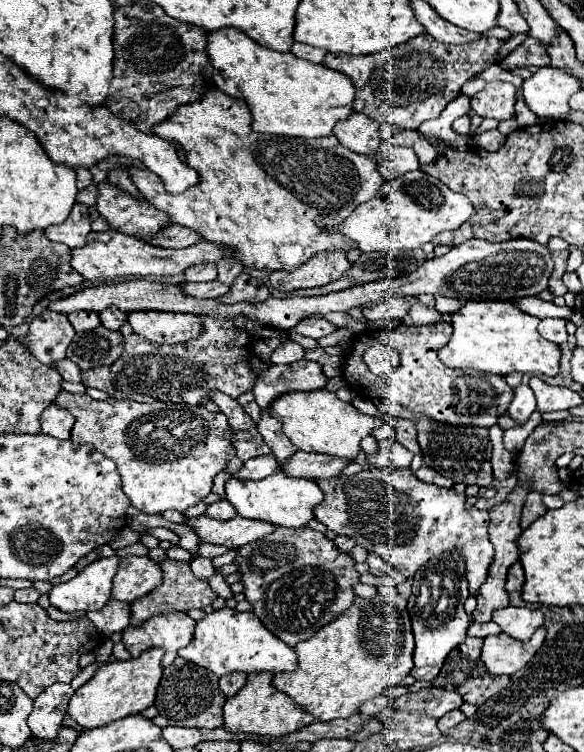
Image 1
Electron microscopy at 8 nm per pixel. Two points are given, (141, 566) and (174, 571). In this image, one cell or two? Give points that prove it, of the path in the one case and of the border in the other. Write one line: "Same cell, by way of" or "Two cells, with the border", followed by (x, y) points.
Two cells, with the border (131, 604), (137, 599), (152, 593), (155, 589), (159, 588), (159, 585), (162, 585), (164, 573), (160, 564)

